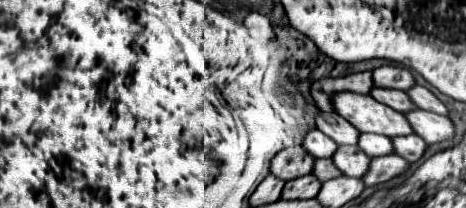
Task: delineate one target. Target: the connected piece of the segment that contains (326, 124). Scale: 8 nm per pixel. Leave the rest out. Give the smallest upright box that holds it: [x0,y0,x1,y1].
[316,114,360,144]

